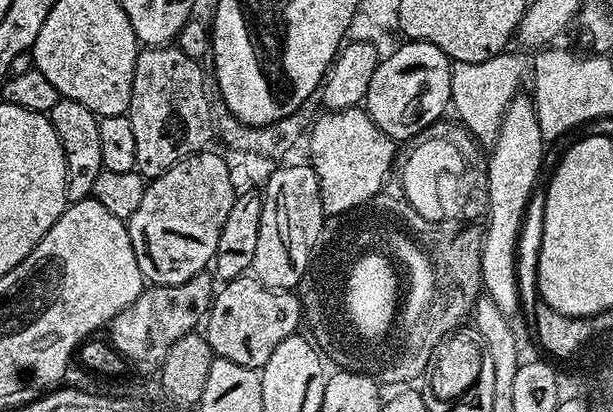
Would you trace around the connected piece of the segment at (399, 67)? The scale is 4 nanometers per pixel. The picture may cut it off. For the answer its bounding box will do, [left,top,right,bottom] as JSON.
[363,40,453,142]

